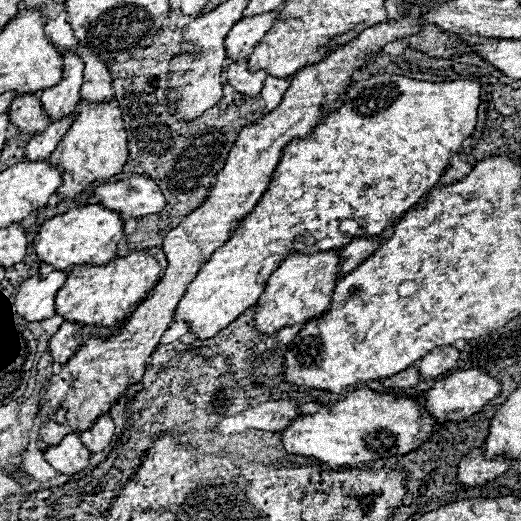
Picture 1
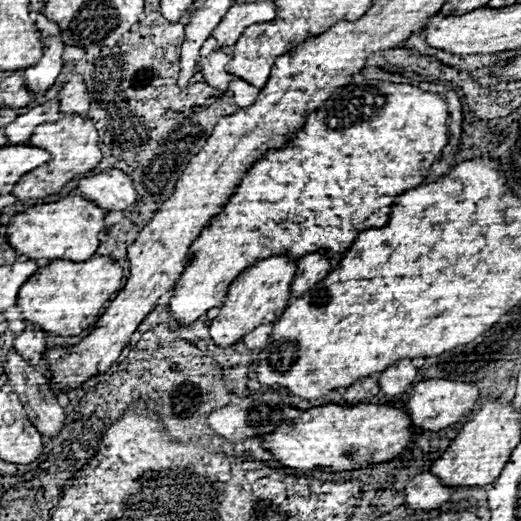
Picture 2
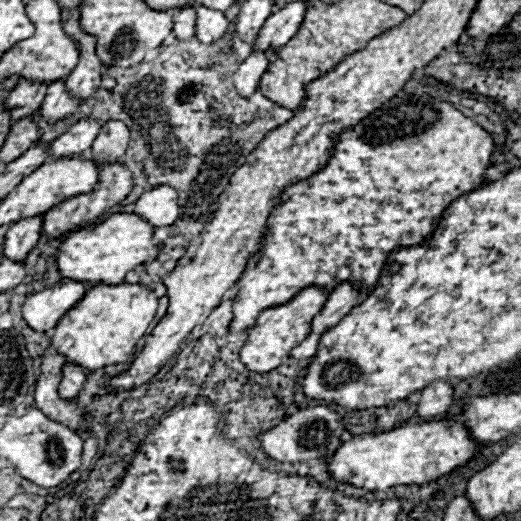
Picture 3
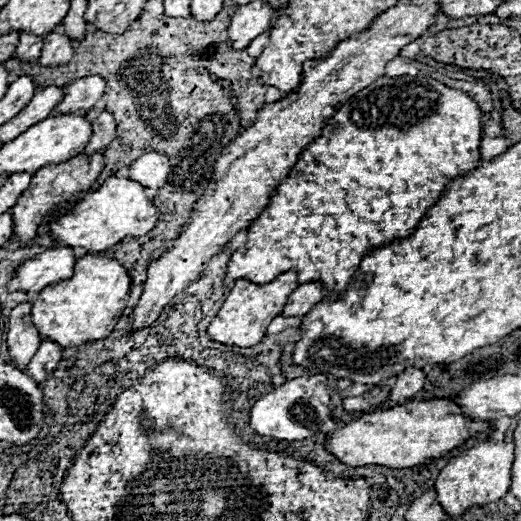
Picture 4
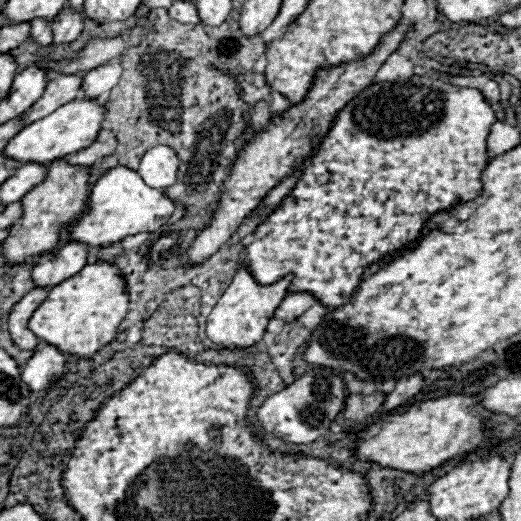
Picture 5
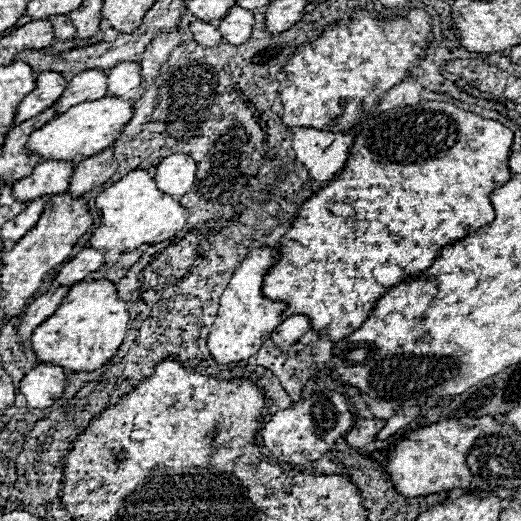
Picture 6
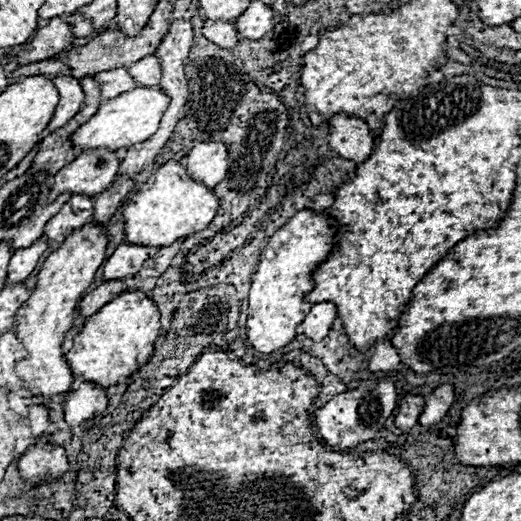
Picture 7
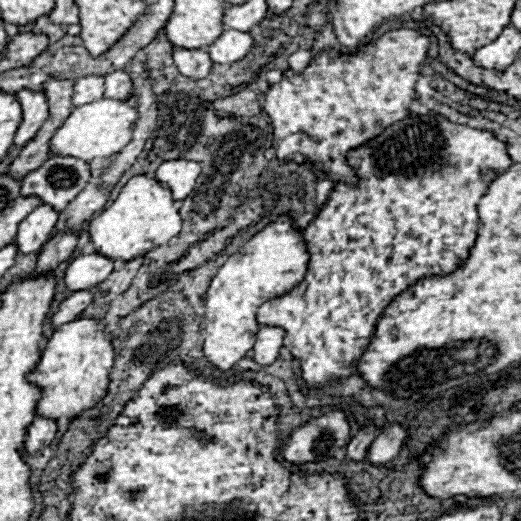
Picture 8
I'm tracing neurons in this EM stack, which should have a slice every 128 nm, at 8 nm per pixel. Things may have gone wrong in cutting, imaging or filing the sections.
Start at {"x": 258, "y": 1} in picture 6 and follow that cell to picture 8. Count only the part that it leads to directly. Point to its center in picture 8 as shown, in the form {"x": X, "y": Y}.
{"x": 253, "y": 11}

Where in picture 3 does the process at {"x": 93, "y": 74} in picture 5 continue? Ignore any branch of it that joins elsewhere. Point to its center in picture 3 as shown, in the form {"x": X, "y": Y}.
{"x": 80, "y": 136}

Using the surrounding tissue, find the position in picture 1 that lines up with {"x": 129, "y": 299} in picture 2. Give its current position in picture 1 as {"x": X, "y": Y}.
{"x": 167, "y": 300}

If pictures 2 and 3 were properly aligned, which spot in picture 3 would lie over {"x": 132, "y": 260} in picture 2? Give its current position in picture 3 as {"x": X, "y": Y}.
{"x": 167, "y": 283}

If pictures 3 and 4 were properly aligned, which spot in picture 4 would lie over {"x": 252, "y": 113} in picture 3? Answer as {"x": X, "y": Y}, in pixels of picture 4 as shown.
{"x": 236, "y": 88}

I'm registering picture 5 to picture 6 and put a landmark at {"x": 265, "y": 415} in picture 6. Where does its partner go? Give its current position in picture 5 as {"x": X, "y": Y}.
{"x": 267, "y": 398}

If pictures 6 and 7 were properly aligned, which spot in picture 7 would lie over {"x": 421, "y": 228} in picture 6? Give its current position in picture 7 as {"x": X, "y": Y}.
{"x": 447, "y": 200}

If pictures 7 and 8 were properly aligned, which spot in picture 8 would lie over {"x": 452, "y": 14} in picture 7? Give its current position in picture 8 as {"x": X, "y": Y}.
{"x": 414, "y": 43}

